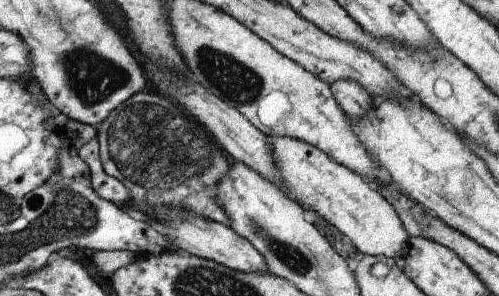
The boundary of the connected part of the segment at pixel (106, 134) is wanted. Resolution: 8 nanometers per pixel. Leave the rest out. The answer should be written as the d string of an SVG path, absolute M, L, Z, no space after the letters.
M140 92L126 100L96 130L104 170L130 190L130 204L135 211L153 221L158 208L178 208L230 226L216 198L218 182L230 172L231 159L198 118L182 108L174 96L166 96L166 92Z

